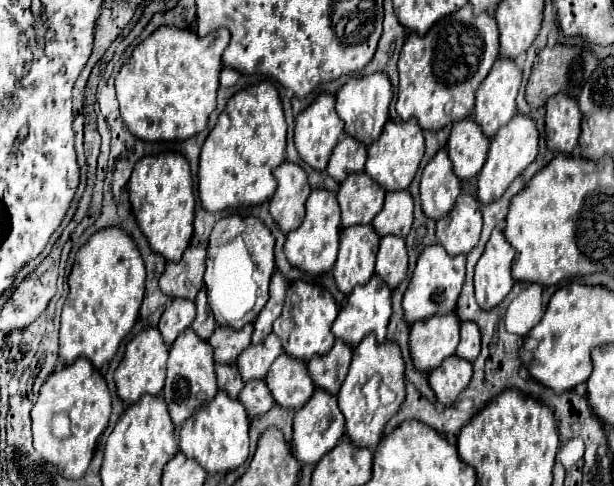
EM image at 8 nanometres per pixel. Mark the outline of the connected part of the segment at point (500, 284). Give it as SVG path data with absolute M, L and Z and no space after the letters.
M494 230L484 254L480 256L476 264L474 274L474 288L476 288L476 300L480 308L494 308L498 306L508 292L514 286L510 266L514 260L514 250L506 242L504 234L500 230Z

